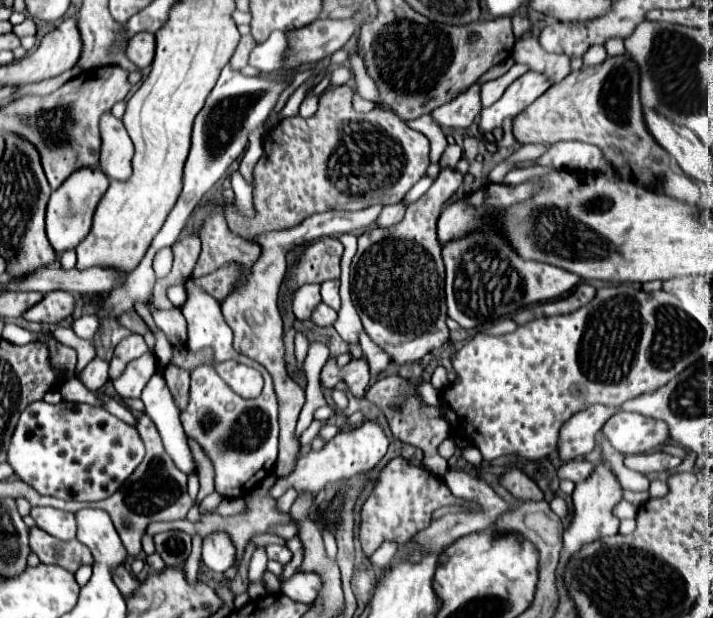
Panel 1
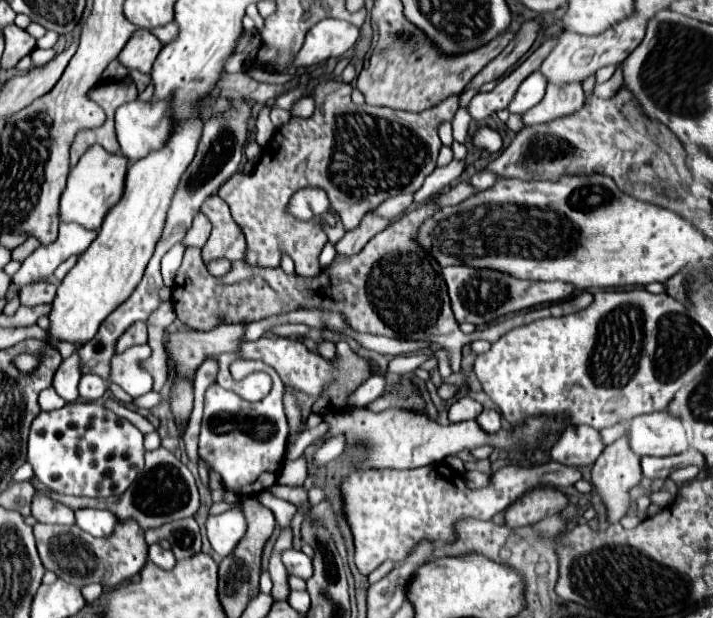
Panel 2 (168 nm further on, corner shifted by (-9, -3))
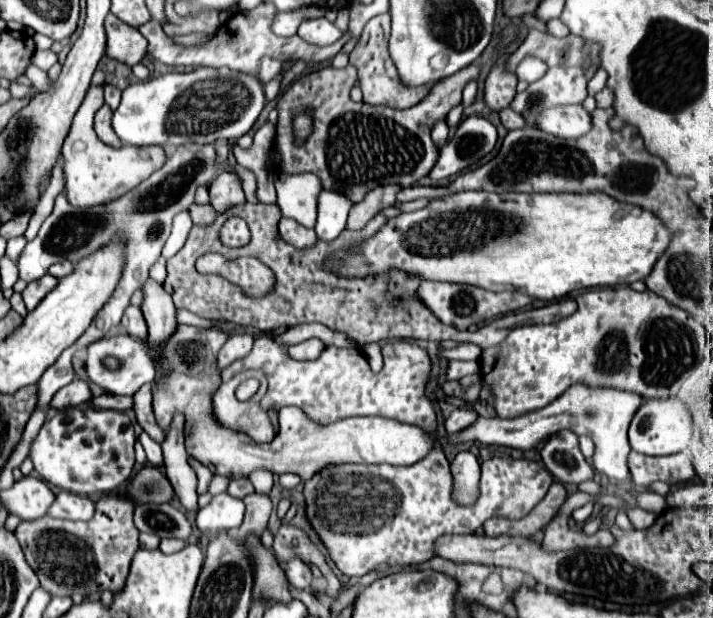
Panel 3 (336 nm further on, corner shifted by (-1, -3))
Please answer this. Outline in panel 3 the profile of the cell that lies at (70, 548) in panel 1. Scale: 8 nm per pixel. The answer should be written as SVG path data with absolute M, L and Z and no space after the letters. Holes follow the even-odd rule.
M101 497L95 517L89 523L61 521L43 517L37 521L21 521L15 529L27 563L37 573L41 587L51 595L91 595L111 589L113 593L125 585L131 559L139 549L139 531L133 523L133 505L117 497Z

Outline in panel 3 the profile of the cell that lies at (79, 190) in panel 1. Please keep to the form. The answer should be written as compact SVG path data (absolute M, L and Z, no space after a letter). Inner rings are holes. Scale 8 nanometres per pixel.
M89 87L85 101L81 103L71 131L63 145L63 175L65 175L65 197L73 207L95 207L119 199L147 179L165 163L163 147L121 147L113 149L101 143L93 131L93 117L103 105L103 87Z

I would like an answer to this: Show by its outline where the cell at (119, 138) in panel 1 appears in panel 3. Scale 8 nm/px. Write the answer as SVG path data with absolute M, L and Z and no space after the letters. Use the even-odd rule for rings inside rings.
M199 67L193 73L167 73L167 75L149 79L149 81L139 81L135 85L129 85L123 91L121 105L113 113L113 131L123 141L123 145L135 145L135 147L189 145L189 143L203 145L203 143L229 141L229 139L239 139L253 127L259 113L263 111L263 105L265 105L265 95L263 95L263 87L259 85L257 77L235 73L227 67L223 69Z

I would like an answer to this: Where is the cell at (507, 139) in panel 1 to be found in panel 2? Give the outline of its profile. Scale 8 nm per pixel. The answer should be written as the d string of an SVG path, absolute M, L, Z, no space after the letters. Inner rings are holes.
M553 83L547 85L547 93L529 111L523 113L525 125L537 125L537 123L547 123L553 119L569 117L575 115L583 109L585 105L585 95L581 85L569 85L569 87L553 87Z

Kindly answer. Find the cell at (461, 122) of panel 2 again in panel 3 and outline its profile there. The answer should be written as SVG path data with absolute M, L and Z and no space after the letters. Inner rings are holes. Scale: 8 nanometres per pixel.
M476 81L469 82L462 93L462 103L464 108L469 107L475 100L478 91L478 85Z

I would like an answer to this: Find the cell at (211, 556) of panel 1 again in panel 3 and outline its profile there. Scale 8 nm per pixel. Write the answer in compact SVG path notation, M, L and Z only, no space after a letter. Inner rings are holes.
M219 493L213 497L213 501L199 509L197 513L197 527L209 541L215 539L221 531L229 531L233 527L239 527L243 523L245 505L241 499L235 499L227 493Z

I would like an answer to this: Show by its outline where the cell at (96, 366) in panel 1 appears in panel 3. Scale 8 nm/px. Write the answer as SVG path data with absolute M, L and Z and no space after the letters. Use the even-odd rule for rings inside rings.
M75 379L73 383L65 385L63 389L59 389L51 401L51 407L55 409L65 409L65 407L75 407L81 403L87 403L89 399L93 399L89 385L81 379Z

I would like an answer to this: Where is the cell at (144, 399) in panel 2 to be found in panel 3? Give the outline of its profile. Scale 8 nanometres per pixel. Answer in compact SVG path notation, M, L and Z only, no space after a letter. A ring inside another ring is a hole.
M101 395L101 397L93 397L91 403L97 409L115 409L115 411L129 411L133 409L133 399L131 397L121 397L121 395Z

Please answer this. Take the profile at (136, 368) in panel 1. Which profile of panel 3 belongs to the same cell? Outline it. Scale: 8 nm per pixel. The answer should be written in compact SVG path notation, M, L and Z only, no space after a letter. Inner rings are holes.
M115 335L111 339L101 339L101 341L95 341L87 347L87 361L85 361L85 369L87 369L87 375L93 383L101 385L105 391L113 393L113 395L133 395L143 383L151 383L155 381L155 363L151 359L151 355L147 353L147 347L141 339L133 339L131 335ZM107 355L113 355L117 357L123 365L119 371L109 371L103 367L103 357Z

